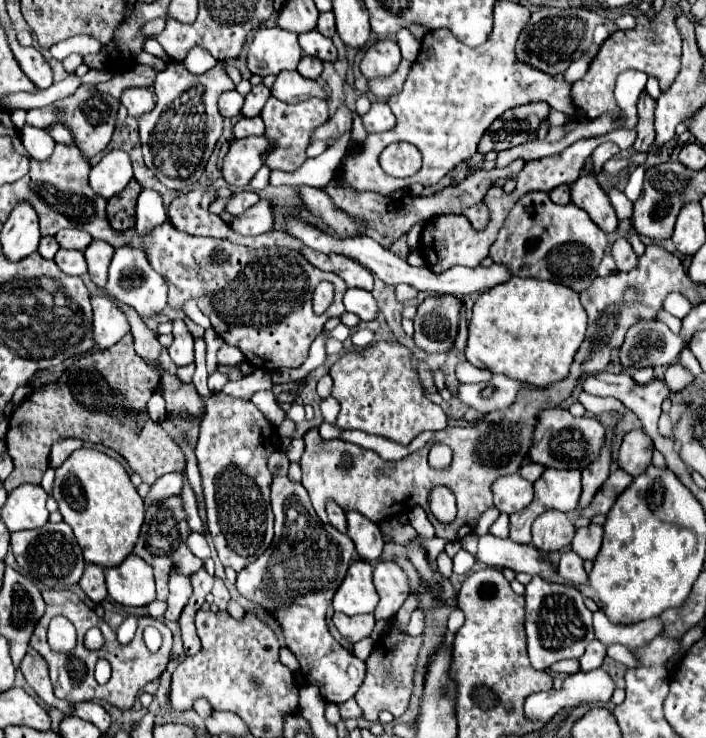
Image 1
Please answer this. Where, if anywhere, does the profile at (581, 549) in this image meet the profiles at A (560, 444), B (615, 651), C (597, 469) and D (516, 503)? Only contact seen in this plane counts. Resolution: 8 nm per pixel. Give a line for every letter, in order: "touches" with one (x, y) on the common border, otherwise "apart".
A: apart
B: apart
C: apart
D: apart

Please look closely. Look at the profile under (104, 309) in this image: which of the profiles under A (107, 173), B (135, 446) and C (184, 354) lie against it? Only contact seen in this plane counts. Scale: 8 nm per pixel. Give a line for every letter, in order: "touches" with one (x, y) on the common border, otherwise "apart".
A: apart
B: touches (113, 344)
C: apart

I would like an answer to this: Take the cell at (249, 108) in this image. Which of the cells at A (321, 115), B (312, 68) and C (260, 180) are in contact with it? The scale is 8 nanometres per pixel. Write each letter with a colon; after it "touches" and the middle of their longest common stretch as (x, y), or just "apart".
A: touches (264, 105)
B: apart
C: apart

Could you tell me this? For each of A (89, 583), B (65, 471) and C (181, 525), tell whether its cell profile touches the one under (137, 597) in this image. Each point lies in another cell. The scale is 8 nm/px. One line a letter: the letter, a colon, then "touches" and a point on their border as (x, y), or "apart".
A: touches (105, 582)
B: touches (119, 563)
C: touches (152, 570)

